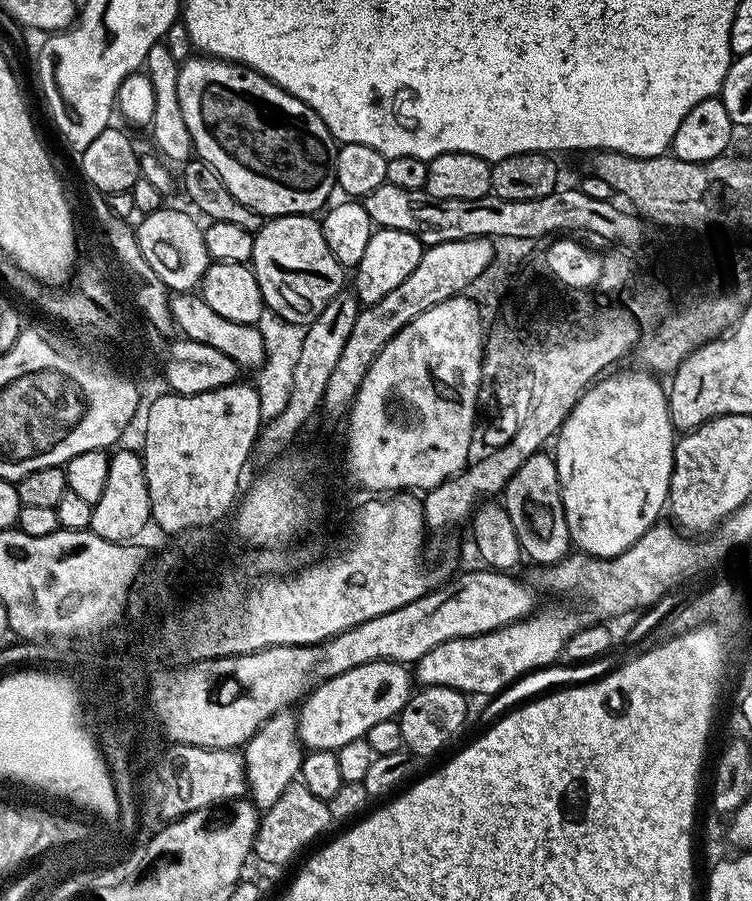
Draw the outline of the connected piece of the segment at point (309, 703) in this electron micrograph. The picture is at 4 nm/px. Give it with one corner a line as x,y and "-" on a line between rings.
392,660
366,662
362,666
354,666
342,674
317,683
299,705
301,708
300,712
298,711
298,735
301,745
308,750
335,750
344,748
346,742
365,739
374,722
399,717
413,691
414,680
409,669

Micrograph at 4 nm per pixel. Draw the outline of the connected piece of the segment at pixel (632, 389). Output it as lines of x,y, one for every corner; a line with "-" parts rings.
613,371
611,374
608,374
613,374
613,376
605,375
603,378
597,379
591,386
585,388
575,406
570,410
566,422
560,427
560,431
554,437
554,445
556,444
554,459
556,461
556,469
558,470
560,497
562,498
562,506
564,507
564,517
566,518
568,534
571,543
575,547
577,544
580,547
577,549
581,553
590,556
617,556
618,554
622,554
622,550
626,550
638,538
642,538
642,534
646,534
646,530
650,530
650,526
661,519
660,511
662,513
665,511
668,502
668,487
670,486
670,478
672,477
672,454
676,450
672,419
668,413
668,394
665,385
660,385
656,381
659,379
651,371
639,371

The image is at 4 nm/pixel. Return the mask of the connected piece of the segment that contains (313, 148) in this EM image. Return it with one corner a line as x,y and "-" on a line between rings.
203,54
192,55
196,56
192,56
188,61
183,61
180,64
178,102
182,102
182,118
186,118
186,130
190,130
195,155
214,169
218,178
222,178
226,190
230,190
230,194
234,194
234,198
238,198
238,202
242,202
262,218
303,216
305,214
316,214
316,211
319,213
329,203
328,195
334,192
336,182
336,150
338,144
337,141
333,140
326,122
322,122
322,118
318,114
314,114
314,110
310,110
310,106
306,106
306,102
294,98
294,94
290,94
282,86
270,82
270,78
258,74
253,68
247,68
244,64
234,64
231,60
217,60

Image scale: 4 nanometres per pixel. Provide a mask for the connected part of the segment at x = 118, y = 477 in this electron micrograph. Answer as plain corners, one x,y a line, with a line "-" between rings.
115,452
111,453
108,461
106,488
102,490
98,502
92,506
90,531
98,534
98,538
122,544
135,541
136,535
150,524
152,507
143,459
137,453
135,456
132,452

